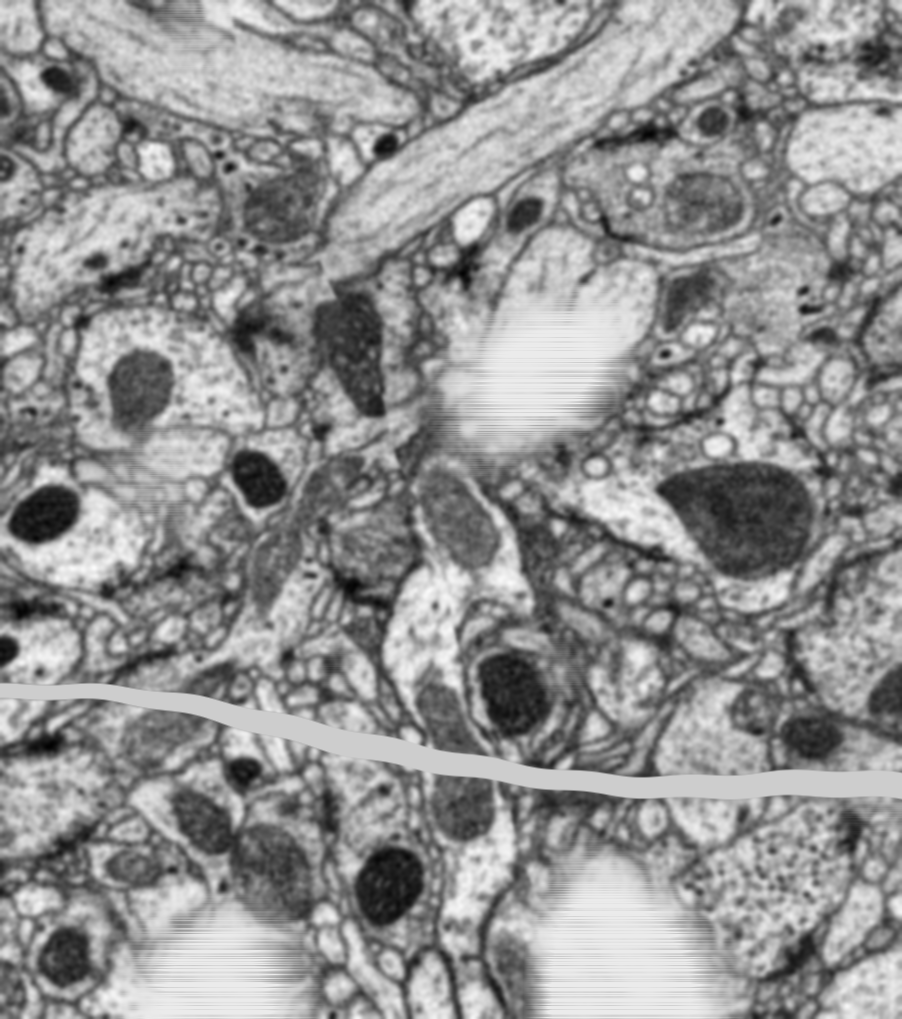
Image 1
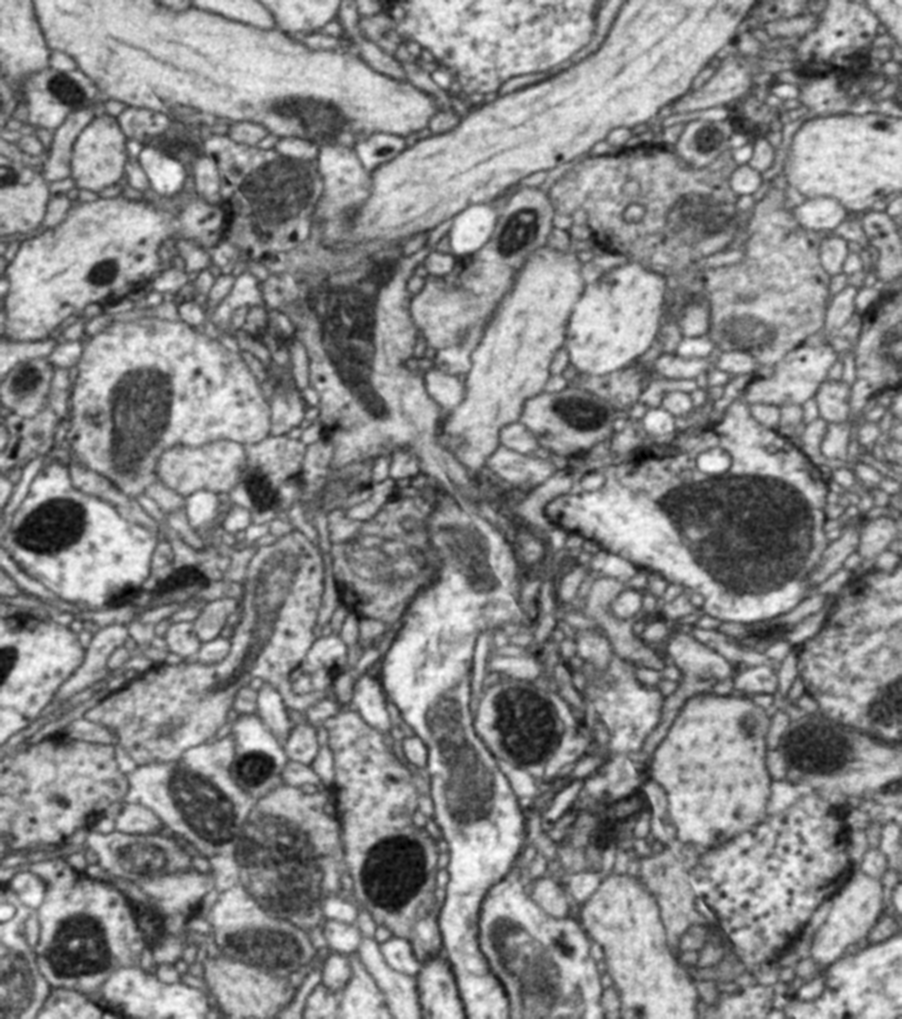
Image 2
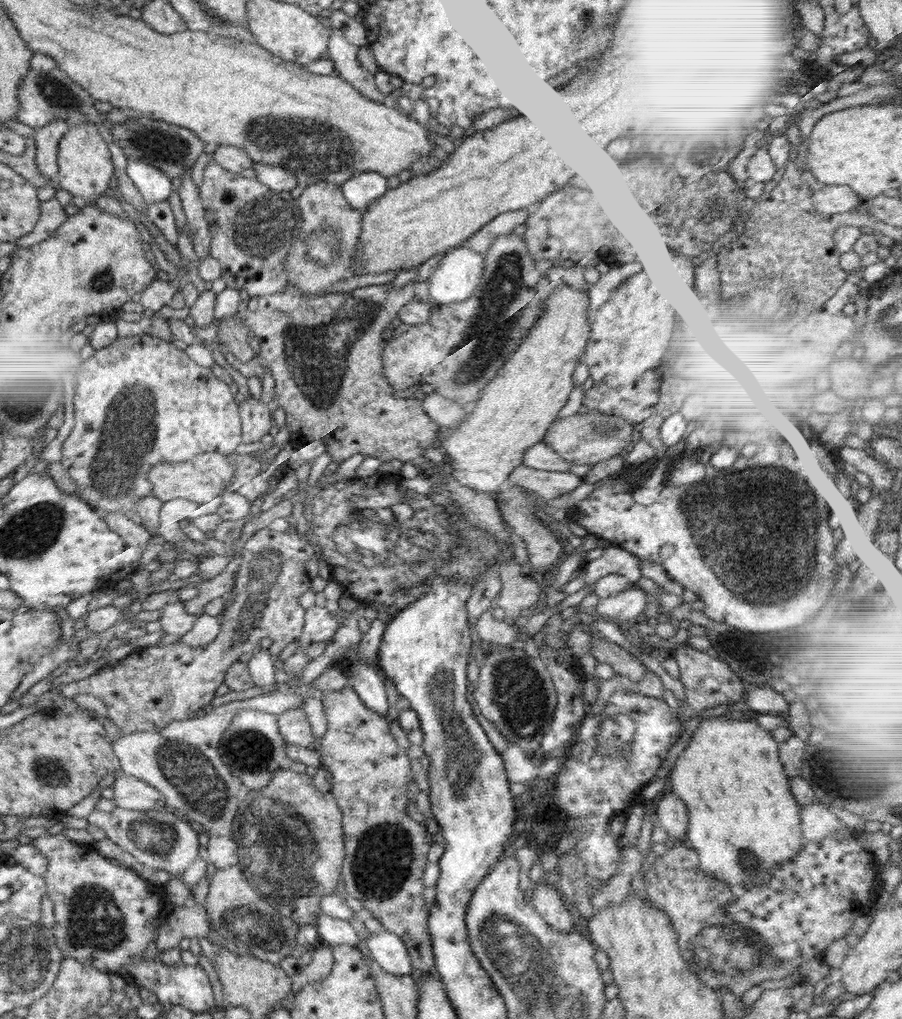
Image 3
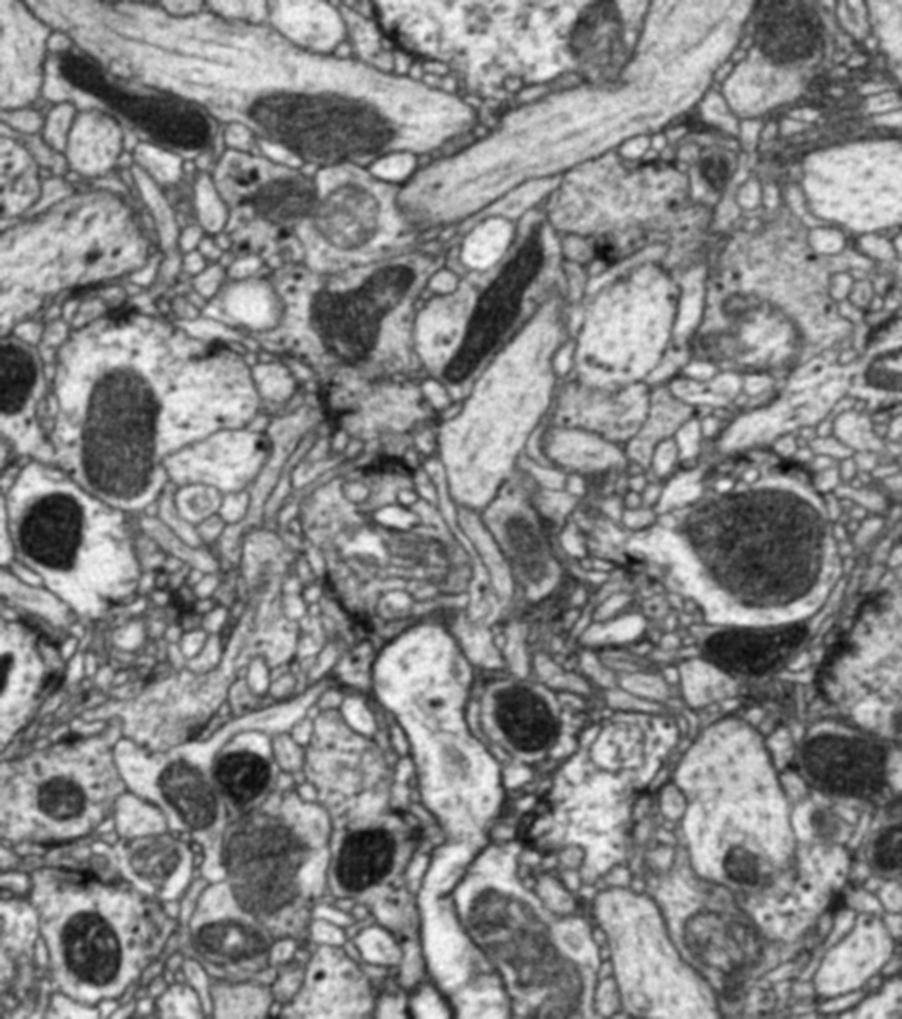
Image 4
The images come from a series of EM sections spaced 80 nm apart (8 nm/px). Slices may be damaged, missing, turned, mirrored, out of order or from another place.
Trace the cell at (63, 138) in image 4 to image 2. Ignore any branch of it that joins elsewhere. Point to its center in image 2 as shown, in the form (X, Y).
(58, 167)

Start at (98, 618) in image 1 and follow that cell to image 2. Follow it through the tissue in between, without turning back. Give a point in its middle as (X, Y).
(94, 669)

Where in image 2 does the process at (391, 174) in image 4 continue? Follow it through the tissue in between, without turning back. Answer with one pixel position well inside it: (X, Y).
(374, 151)

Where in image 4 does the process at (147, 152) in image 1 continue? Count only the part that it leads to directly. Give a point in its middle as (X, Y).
(167, 168)

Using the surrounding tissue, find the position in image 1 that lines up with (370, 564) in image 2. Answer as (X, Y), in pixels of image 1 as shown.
(368, 554)

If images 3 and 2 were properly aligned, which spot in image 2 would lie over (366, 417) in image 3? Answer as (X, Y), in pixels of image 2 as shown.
(382, 412)

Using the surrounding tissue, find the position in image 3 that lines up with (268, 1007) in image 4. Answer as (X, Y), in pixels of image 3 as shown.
(286, 998)

